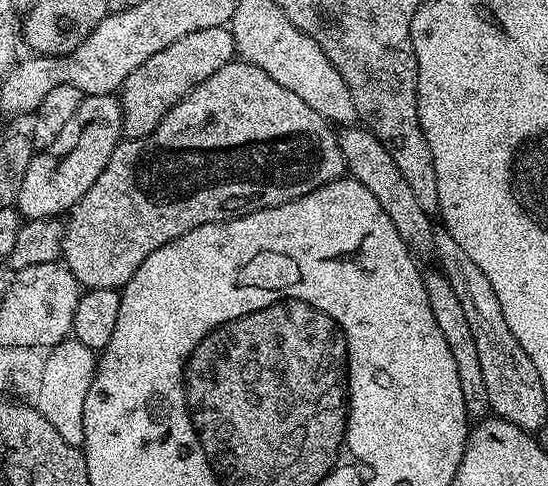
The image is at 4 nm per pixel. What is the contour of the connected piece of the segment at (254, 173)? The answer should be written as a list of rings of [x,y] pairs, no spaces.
[[[233,60],[229,64],[225,64],[225,68],[217,68],[217,72],[213,72],[213,76],[209,76],[209,80],[197,84],[197,88],[189,91],[163,117],[161,124],[157,124],[157,128],[152,134],[144,138],[128,138],[120,141],[117,148],[113,148],[113,156],[109,156],[109,164],[105,164],[105,172],[101,172],[101,176],[97,176],[97,184],[93,184],[93,188],[89,188],[89,192],[85,192],[85,196],[81,196],[81,200],[77,200],[77,204],[66,215],[61,258],[66,267],[71,270],[80,287],[87,290],[100,290],[101,288],[119,290],[131,279],[133,272],[137,272],[137,268],[141,268],[141,264],[150,254],[157,252],[157,248],[185,236],[185,232],[193,232],[193,228],[201,228],[201,224],[233,220],[245,216],[249,212],[273,208],[286,202],[296,202],[301,196],[305,196],[325,184],[335,182],[344,177],[344,174],[345,167],[343,153],[339,147],[339,135],[333,129],[332,123],[325,121],[317,112],[313,112],[313,108],[309,108],[309,104],[305,104],[305,100],[301,100],[301,96],[289,92],[289,88],[281,88],[281,84],[277,84],[277,80],[273,80],[273,76],[269,76],[269,72],[261,72],[261,68],[248,62]]]

